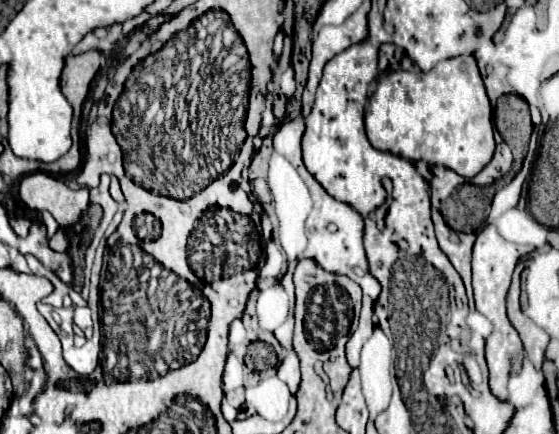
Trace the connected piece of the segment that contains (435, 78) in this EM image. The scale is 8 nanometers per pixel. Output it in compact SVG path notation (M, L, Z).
M461 55L441 61L435 69L423 71L391 71L379 81L369 105L365 109L365 131L371 145L379 151L403 155L409 161L425 161L427 165L441 165L455 171L461 177L475 177L493 157L493 109L473 55Z

